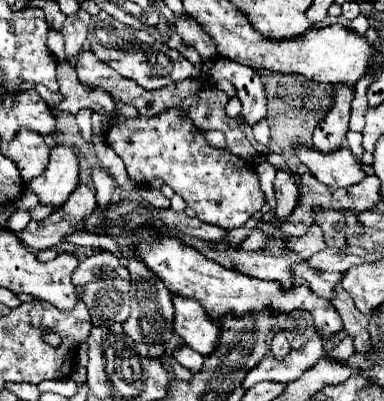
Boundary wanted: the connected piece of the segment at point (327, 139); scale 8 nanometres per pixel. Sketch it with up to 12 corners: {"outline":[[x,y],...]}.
{"outline":[[335,86],[335,104],[313,132],[313,148],[335,152],[349,130],[353,88]]}

